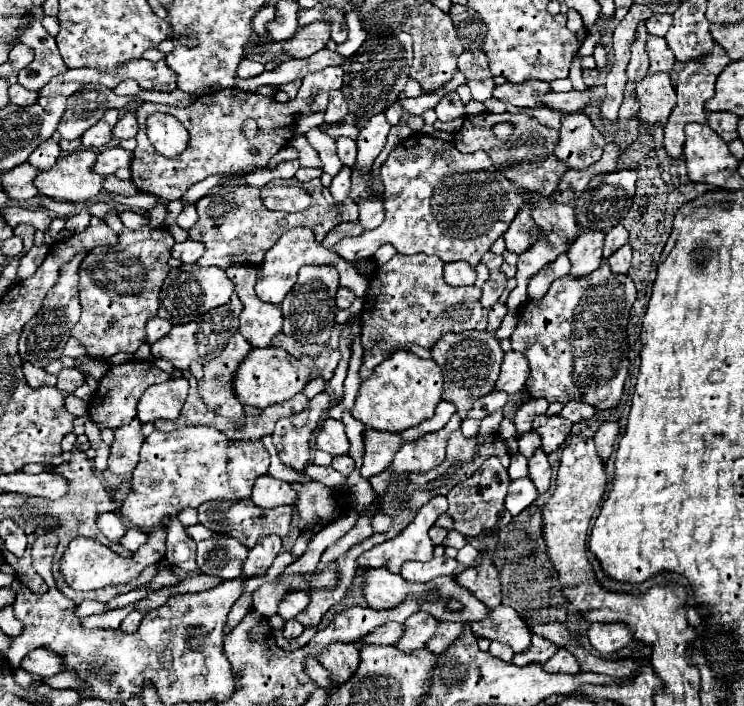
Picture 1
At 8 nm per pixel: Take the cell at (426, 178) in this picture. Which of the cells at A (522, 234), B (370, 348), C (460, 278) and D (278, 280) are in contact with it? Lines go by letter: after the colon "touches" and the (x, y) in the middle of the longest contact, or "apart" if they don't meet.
A: touches (513, 219)
B: touches (423, 253)
C: touches (461, 260)
D: touches (339, 256)

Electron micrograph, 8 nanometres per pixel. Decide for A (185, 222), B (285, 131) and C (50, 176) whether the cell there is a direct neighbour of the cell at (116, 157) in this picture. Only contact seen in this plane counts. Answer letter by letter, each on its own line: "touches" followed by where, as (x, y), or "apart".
A: apart
B: touches (131, 159)
C: touches (93, 170)

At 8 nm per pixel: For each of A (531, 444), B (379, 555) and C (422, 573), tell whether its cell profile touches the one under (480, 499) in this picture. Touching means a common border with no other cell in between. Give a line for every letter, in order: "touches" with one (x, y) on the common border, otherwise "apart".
A: apart
B: touches (448, 504)
C: apart

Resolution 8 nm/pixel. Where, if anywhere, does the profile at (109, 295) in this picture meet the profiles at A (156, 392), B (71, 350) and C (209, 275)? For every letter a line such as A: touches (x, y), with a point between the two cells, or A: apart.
A: apart
B: touches (80, 343)
C: touches (160, 292)

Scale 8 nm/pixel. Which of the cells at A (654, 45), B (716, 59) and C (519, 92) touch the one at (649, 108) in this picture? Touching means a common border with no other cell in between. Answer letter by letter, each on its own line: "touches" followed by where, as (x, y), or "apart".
A: touches (659, 72)
B: touches (676, 100)
C: apart

